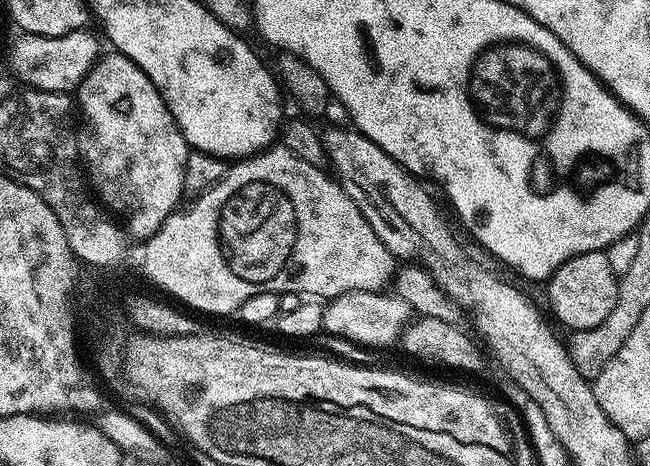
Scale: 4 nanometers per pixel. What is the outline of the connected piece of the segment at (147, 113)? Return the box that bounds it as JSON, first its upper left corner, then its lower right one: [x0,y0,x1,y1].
[78,54,190,238]

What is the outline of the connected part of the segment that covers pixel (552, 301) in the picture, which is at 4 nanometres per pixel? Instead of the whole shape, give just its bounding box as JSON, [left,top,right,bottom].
[546,251,620,330]

